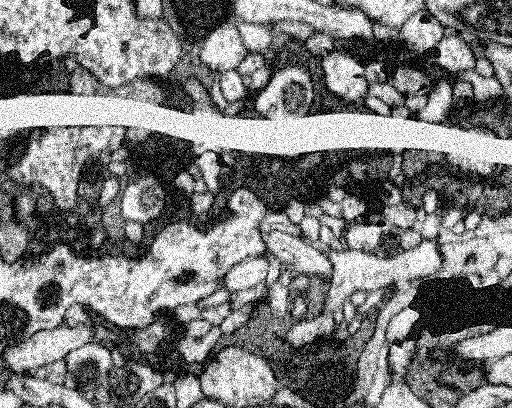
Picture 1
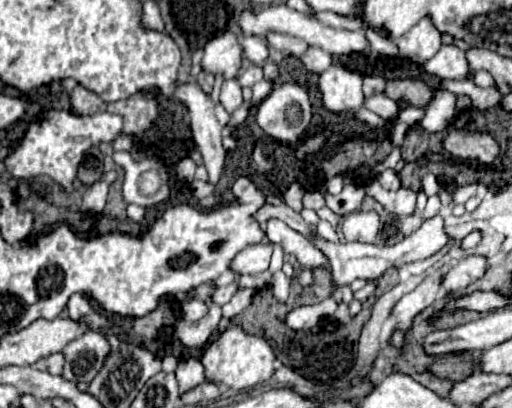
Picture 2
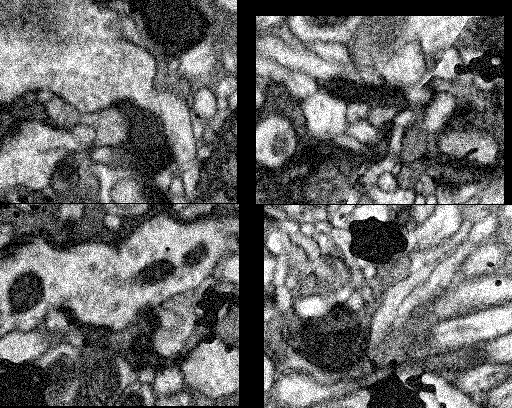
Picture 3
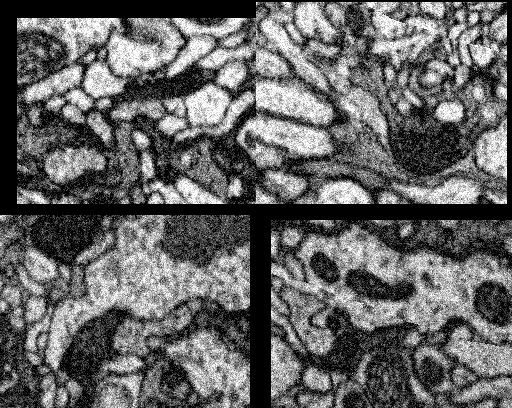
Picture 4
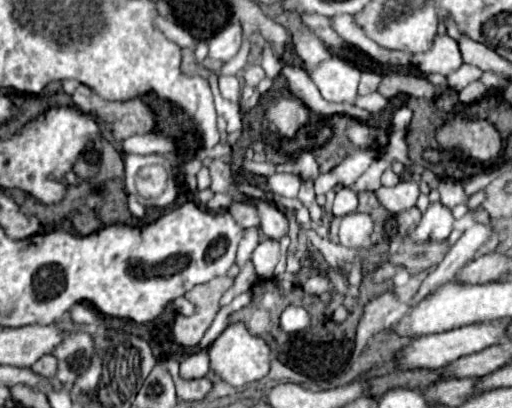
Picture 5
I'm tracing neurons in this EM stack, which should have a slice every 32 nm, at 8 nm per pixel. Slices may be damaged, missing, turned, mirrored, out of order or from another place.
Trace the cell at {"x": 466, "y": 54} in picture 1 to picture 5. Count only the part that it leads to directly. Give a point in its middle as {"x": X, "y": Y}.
{"x": 443, "y": 56}

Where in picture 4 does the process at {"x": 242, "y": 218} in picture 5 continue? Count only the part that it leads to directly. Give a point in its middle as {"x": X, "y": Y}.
{"x": 291, "y": 237}

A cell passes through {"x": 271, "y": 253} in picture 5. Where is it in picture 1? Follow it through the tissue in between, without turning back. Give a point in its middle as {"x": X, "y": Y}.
{"x": 250, "y": 272}

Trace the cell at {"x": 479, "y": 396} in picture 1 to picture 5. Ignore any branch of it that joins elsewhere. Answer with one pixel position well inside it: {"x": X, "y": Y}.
{"x": 447, "y": 393}

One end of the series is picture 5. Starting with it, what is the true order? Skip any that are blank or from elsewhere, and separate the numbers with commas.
5, 4, 3, 2, 1

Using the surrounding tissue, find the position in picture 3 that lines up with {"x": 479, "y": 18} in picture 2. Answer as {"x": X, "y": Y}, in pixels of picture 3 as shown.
{"x": 477, "y": 21}

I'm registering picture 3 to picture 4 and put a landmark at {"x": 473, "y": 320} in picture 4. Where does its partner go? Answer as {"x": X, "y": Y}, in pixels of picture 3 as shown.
{"x": 45, "y": 309}

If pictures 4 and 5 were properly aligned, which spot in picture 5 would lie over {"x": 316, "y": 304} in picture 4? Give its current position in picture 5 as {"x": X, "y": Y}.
{"x": 193, "y": 293}

